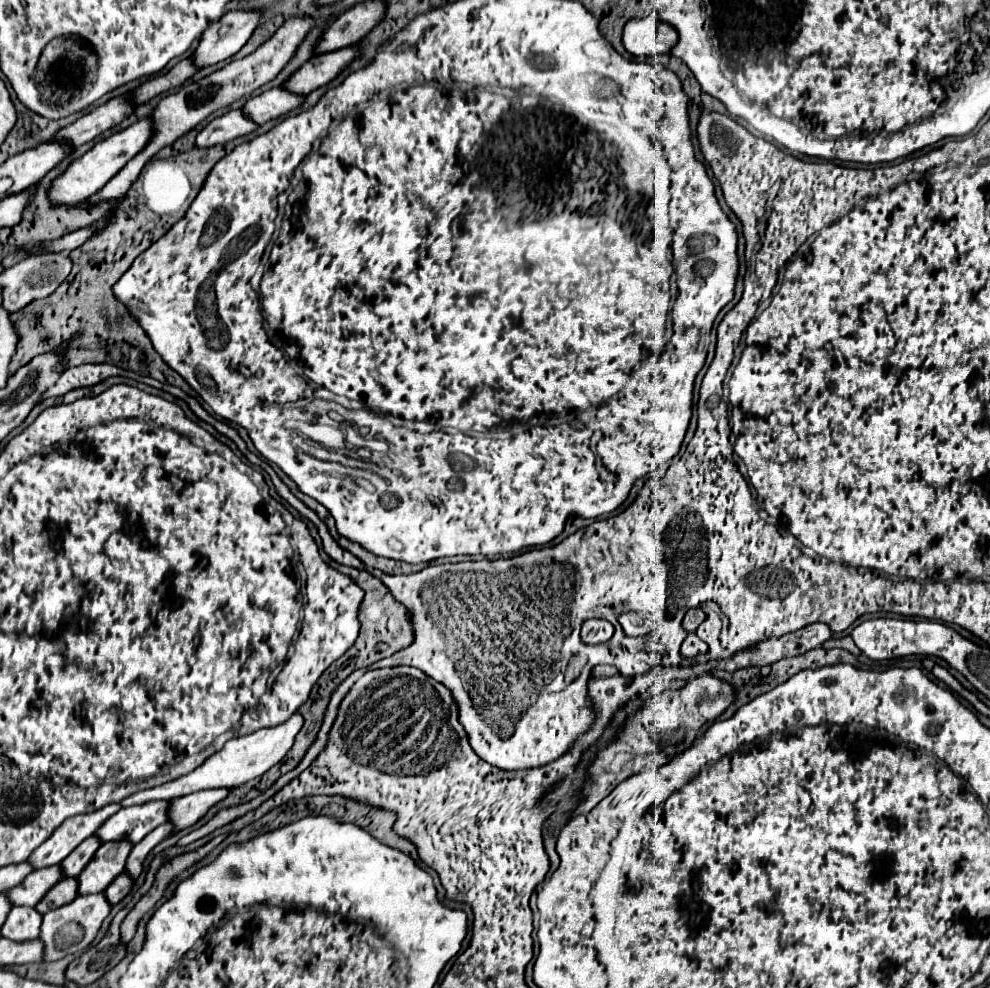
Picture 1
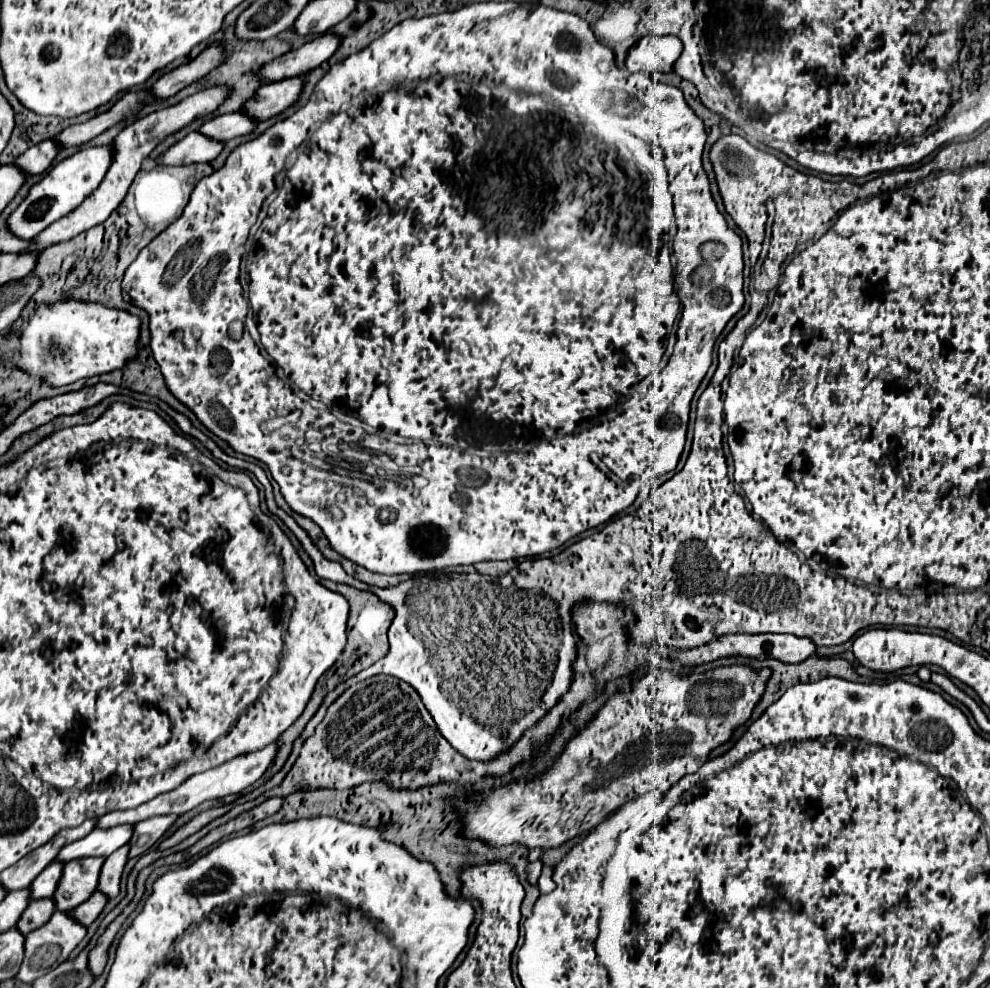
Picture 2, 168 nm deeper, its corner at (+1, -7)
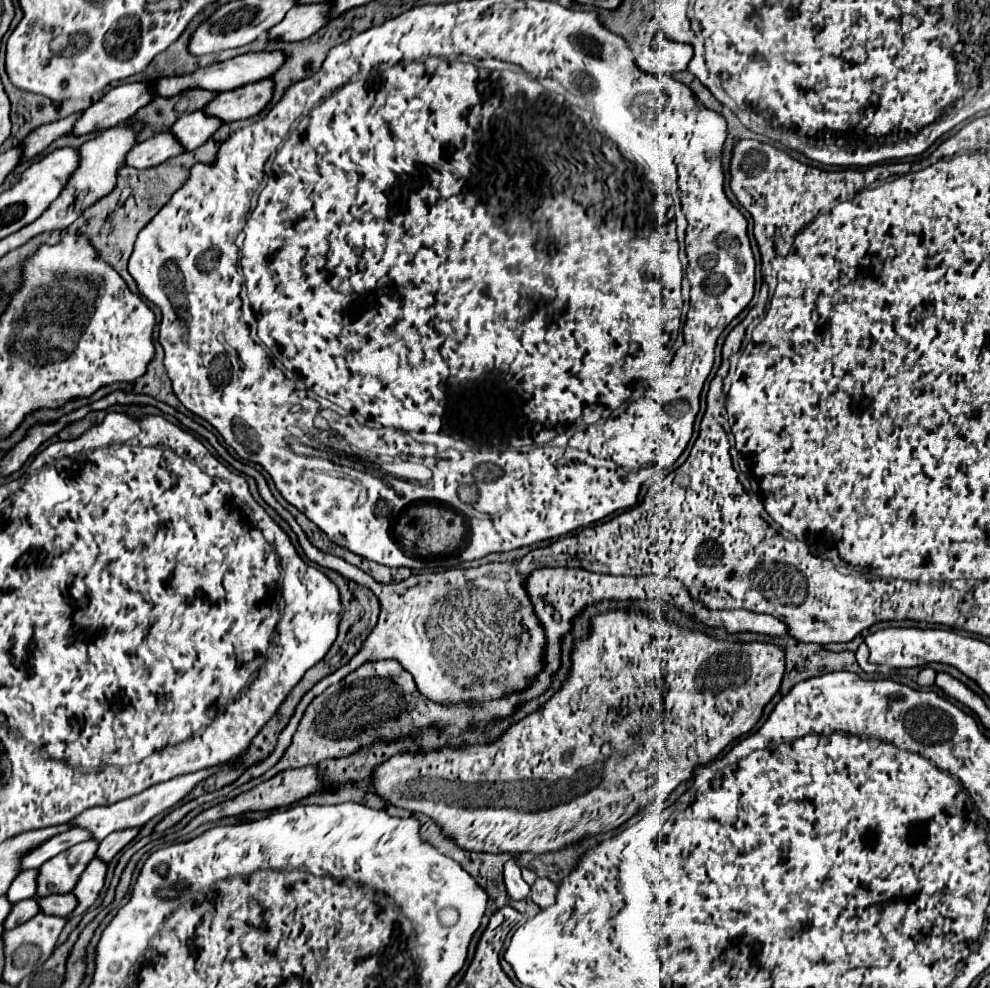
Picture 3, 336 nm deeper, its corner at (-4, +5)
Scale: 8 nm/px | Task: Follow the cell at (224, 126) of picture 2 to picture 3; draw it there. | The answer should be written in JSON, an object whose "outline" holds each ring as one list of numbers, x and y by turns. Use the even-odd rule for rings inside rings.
{"outline":[[195,111,189,115,183,115,181,119,177,119,177,123,171,127,173,135,181,137,181,141,185,141,185,147,189,147,189,151,201,147,207,139,213,137,213,133,217,131,217,127,221,127,223,121,219,117,207,115,205,111]]}

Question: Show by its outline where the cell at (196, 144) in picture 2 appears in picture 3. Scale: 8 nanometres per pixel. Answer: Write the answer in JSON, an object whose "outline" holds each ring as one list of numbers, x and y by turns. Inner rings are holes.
{"outline":[[161,133,133,147,133,151,127,155,127,165,147,169,181,153,185,153,185,147,179,143,179,139,173,133]]}

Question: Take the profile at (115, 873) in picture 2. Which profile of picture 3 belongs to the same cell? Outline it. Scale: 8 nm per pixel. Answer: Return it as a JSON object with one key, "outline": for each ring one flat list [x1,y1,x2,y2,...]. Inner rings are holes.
{"outline":[[93,859,93,863,89,863,89,867,85,869,85,875,81,875,81,883,77,883,77,887,73,889,73,893,79,897,79,907,77,911,73,911,73,915,83,913,99,899,99,893,105,885,107,869,109,869,109,863,101,859]]}

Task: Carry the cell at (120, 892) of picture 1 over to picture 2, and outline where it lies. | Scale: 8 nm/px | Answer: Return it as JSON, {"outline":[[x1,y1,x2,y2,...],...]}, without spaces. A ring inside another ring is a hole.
{"outline":[[96,891,90,899,86,899,86,903,80,903,80,907,74,907,72,911,68,911,68,915,72,915,72,919,76,919,78,923,90,925,100,915,104,905,106,905,106,897]]}

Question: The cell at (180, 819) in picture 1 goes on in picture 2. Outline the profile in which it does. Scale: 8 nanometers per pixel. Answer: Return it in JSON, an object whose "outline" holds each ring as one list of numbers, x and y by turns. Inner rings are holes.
{"outline":[[164,815,164,817,152,817,146,821,140,821,132,827,132,839,130,839,130,851,128,857,140,857,146,853,176,821,176,815]]}

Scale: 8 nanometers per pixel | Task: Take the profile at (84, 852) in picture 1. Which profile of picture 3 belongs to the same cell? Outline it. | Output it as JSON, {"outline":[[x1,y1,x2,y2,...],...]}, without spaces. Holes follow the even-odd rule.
{"outline":[[39,869,21,871,17,875,17,879,11,883,9,891,7,891,9,899,13,899,13,903,19,903,21,899,35,897,35,893,37,893,37,875,39,875]]}

